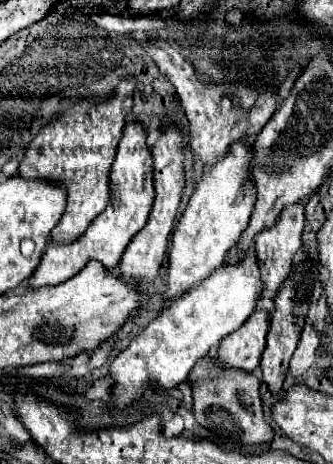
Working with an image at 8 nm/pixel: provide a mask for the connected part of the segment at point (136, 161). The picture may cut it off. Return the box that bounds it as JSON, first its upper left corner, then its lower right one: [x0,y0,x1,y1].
[29,123,153,287]

